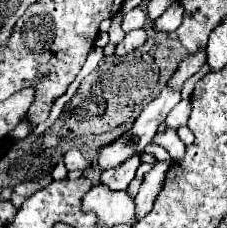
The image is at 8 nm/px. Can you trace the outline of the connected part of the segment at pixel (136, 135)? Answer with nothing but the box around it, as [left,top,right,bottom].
[97,89,181,171]

